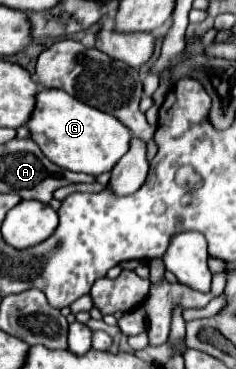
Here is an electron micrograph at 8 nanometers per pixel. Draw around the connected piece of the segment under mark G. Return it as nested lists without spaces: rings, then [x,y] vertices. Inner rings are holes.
[[[40,89],[36,93],[36,105],[30,121],[26,123],[30,139],[42,149],[42,153],[62,169],[100,175],[112,171],[118,159],[128,151],[130,133],[108,113],[76,101],[76,97],[64,93],[62,89]]]

